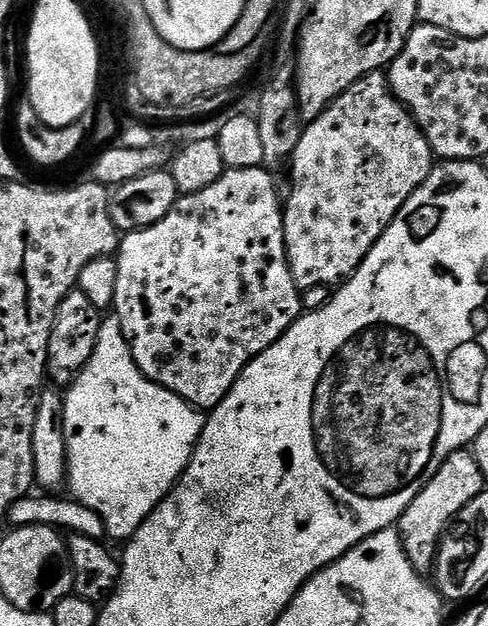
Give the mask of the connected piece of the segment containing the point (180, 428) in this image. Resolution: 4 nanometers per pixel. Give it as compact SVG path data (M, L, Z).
M114 316L103 318L97 348L89 364L66 391L63 407L70 497L85 504L85 508L93 508L93 512L101 516L108 539L130 540L187 470L203 431L204 411L143 375L141 368L135 366L129 344L121 332L121 324Z

